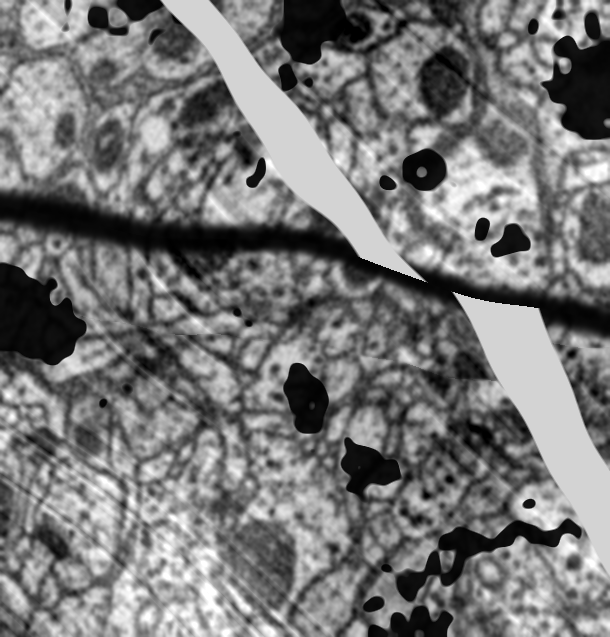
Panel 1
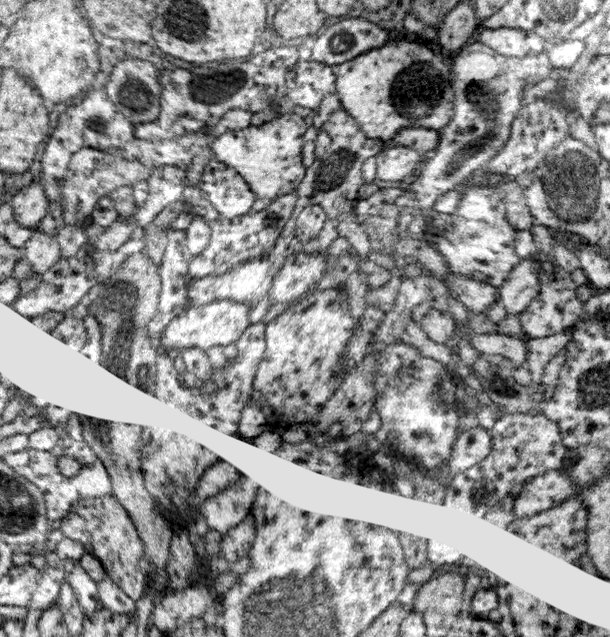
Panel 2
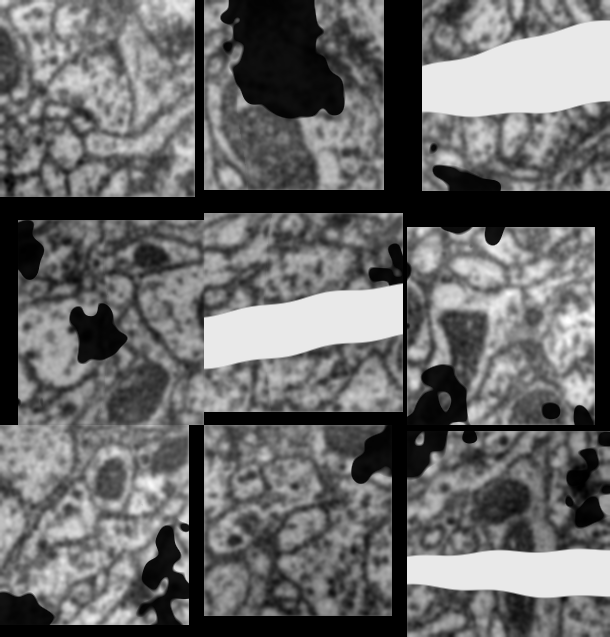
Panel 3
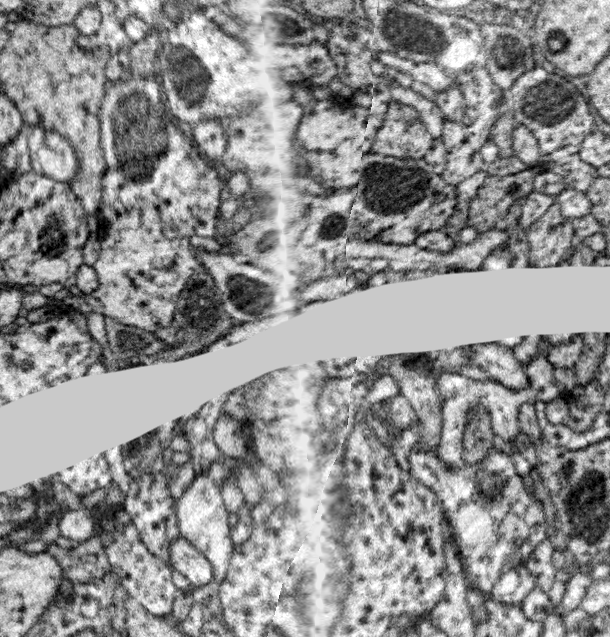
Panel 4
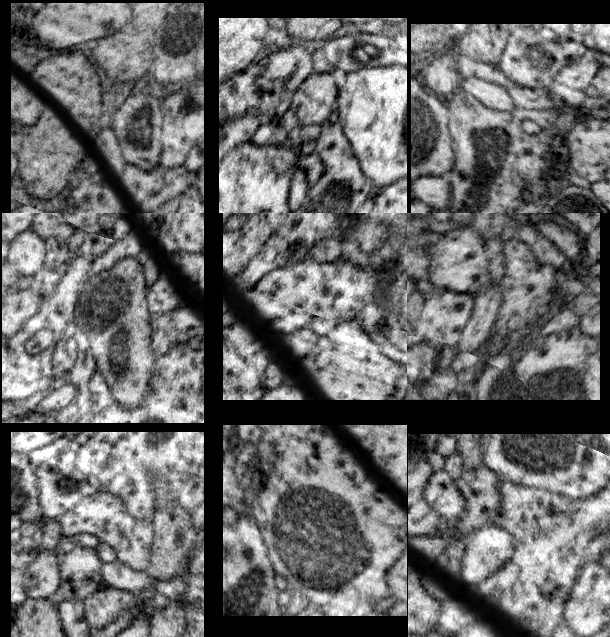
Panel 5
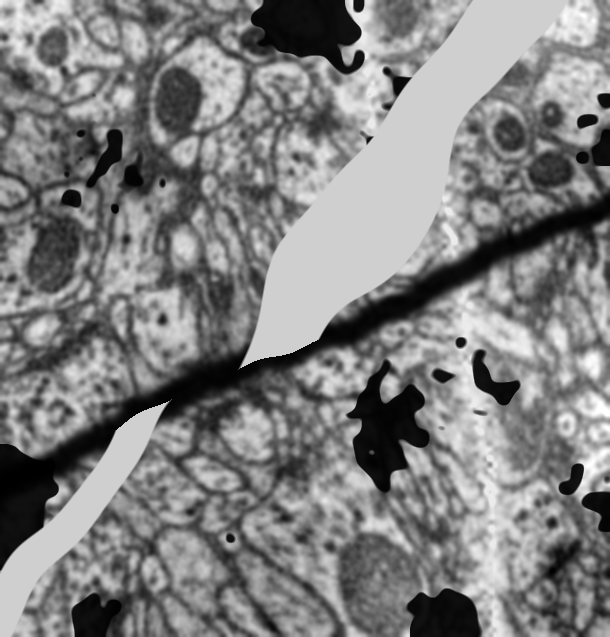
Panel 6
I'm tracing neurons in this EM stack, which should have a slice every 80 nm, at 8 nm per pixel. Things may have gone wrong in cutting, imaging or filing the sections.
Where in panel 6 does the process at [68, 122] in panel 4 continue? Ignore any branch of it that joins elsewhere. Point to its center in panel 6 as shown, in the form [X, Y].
[41, 153]

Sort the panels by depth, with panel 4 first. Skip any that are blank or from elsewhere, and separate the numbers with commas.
4, 1, 6, 2, 3, 5

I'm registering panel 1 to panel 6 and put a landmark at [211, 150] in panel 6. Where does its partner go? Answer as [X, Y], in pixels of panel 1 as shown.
[396, 154]

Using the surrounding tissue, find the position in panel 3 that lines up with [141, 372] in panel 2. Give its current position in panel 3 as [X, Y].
[548, 604]

